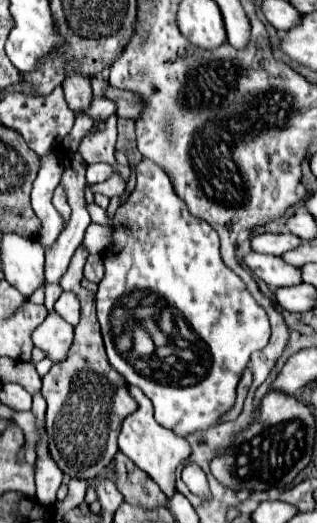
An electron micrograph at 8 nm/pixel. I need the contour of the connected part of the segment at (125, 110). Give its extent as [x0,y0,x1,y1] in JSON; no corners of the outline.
[107,87,145,121]

